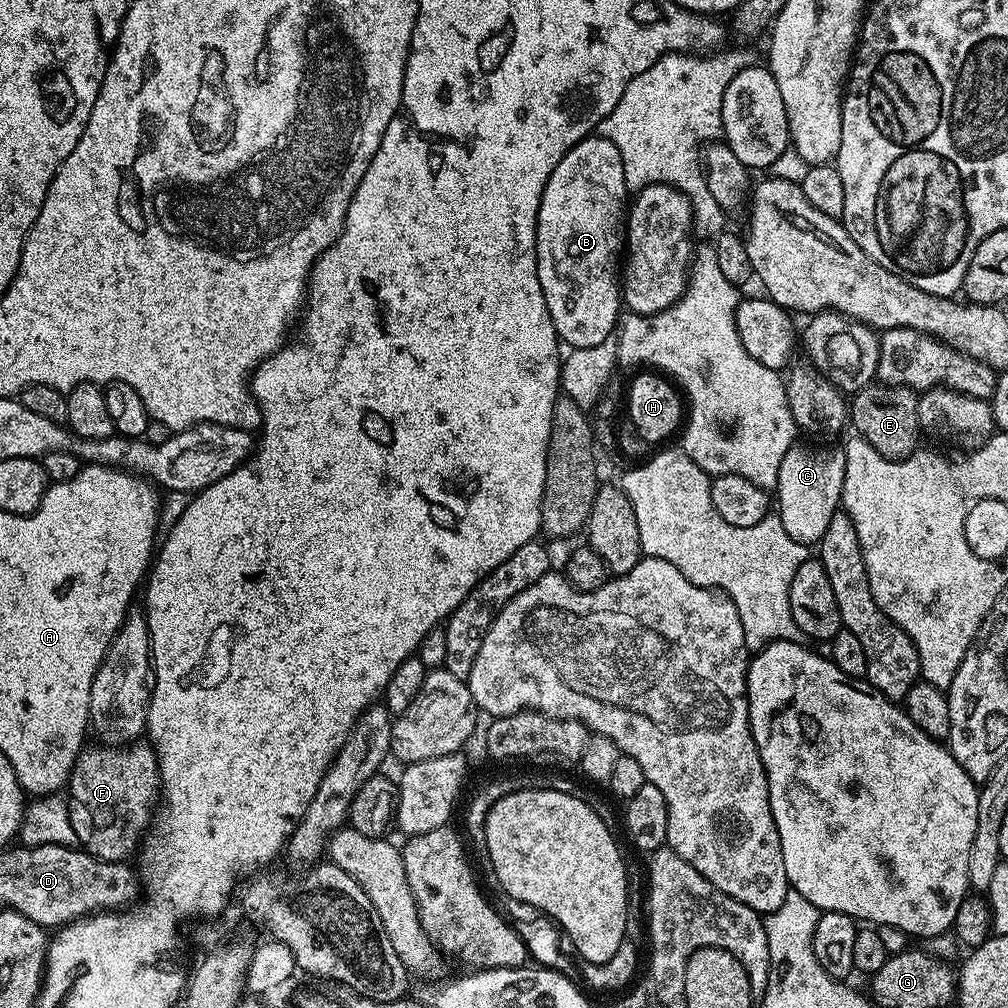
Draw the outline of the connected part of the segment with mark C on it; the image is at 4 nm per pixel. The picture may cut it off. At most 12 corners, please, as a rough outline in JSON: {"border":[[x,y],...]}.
{"border":[[794,444],[774,496],[783,529],[818,544],[842,504],[847,451]]}

